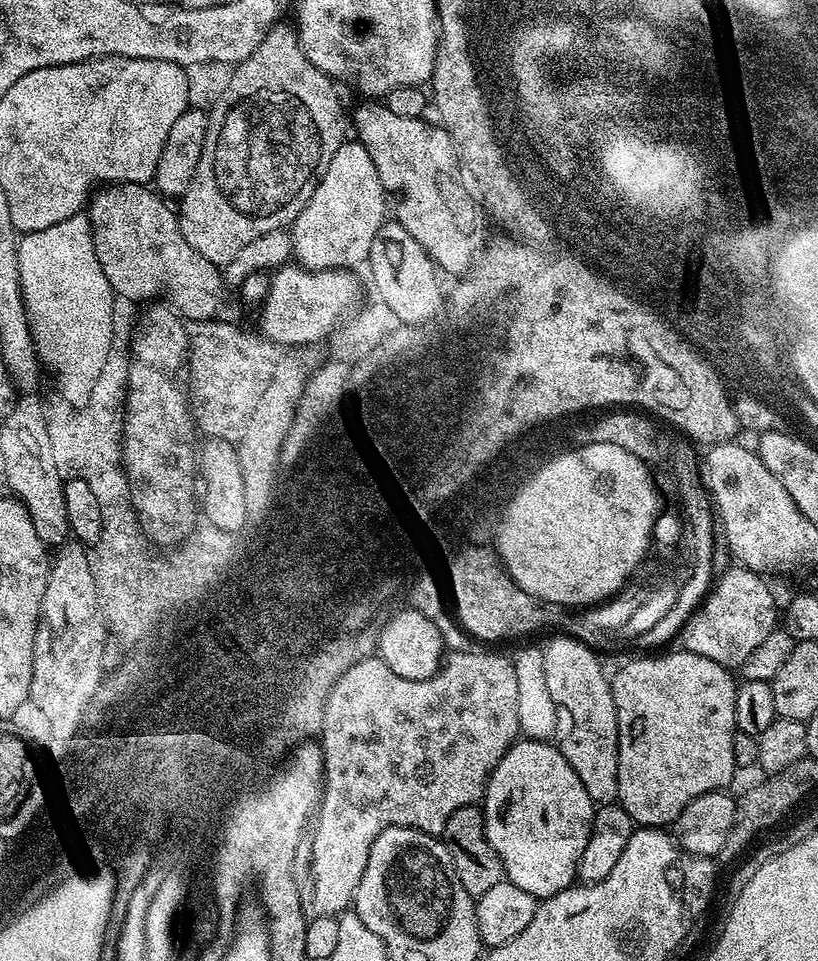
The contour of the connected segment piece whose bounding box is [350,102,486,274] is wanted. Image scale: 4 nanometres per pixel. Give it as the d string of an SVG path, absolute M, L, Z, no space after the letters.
M364 102L353 116L351 113L350 120L356 123L355 135L366 146L385 193L397 196L397 200L394 200L395 219L406 230L410 230L410 234L424 247L437 269L444 271L445 268L455 274L468 271L474 253L484 247L486 234L484 224L480 221L480 212L476 209L477 197L466 190L460 177L459 158L456 157L452 134L439 123L427 124L424 118L402 118L398 114L390 114L390 110L380 102Z

